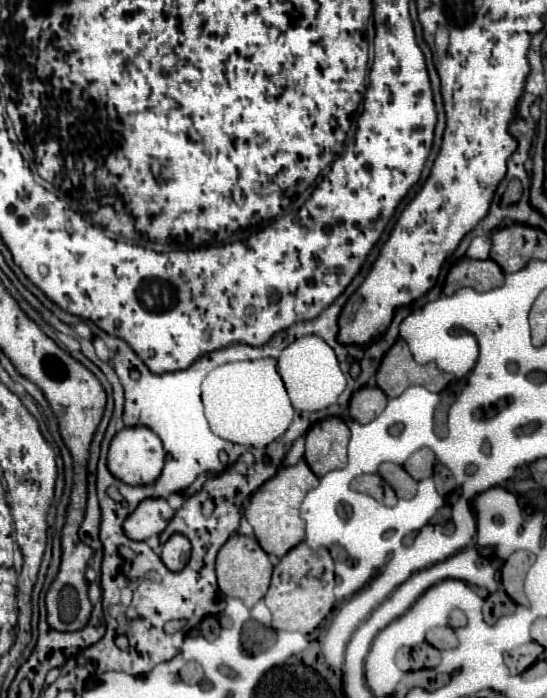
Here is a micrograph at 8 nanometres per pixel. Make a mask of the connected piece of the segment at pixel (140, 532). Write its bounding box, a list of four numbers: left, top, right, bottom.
[123,498,175,540]

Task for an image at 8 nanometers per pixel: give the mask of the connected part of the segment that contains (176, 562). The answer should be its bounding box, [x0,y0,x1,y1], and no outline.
[161,534,191,572]

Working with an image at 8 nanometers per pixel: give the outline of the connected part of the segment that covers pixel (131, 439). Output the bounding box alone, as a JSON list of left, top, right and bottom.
[107,426,165,484]

